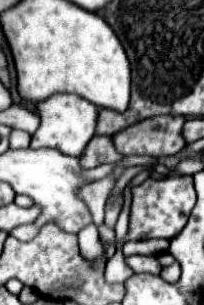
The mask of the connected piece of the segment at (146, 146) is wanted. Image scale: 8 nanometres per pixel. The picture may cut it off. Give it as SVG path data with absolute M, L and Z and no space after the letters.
M151 116L113 134L113 144L123 156L173 156L185 148L185 140L181 136L183 124L185 116Z

